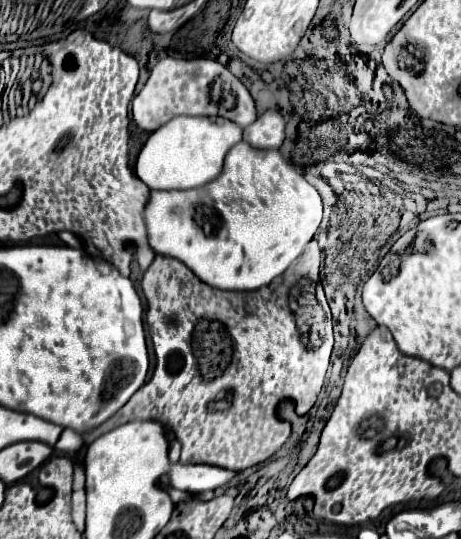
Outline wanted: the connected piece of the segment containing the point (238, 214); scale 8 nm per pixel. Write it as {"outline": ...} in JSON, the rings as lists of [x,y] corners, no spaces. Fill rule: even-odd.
{"outline":[[[241,141],[225,155],[223,173],[215,181],[189,191],[151,191],[143,215],[149,245],[155,253],[177,257],[201,281],[215,289],[255,291],[283,275],[283,271],[303,253],[303,247],[319,229],[323,205],[317,189],[305,181],[300,167],[295,167],[275,149],[261,151]]]}

